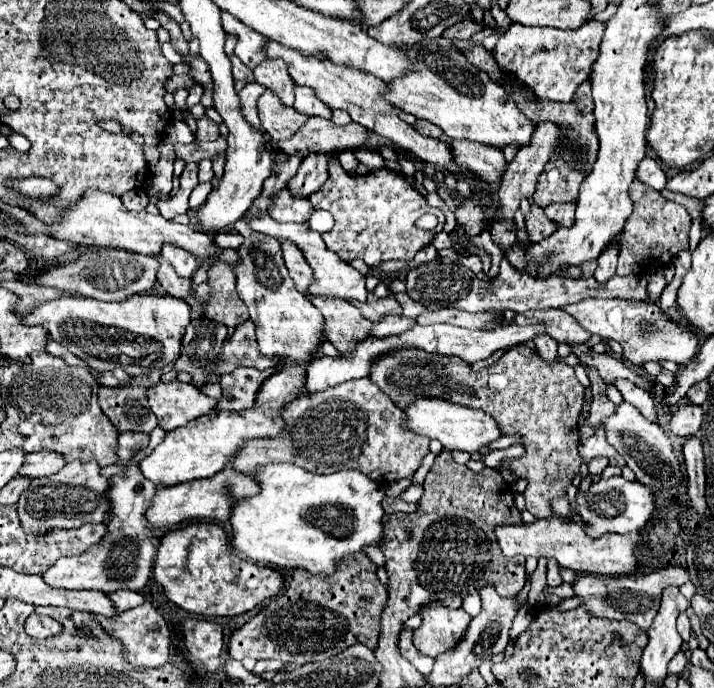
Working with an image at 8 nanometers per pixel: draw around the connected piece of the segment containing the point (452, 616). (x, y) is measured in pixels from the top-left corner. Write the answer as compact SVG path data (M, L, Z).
M428 605L422 609L422 627L416 629L416 647L428 655L428 657L438 657L450 649L454 649L466 635L472 617L464 609L448 609L442 605Z

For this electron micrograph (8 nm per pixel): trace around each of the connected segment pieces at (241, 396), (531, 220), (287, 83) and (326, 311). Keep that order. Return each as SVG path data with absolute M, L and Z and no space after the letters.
M240 367L234 369L232 373L226 373L220 377L220 385L222 385L222 399L218 401L216 409L224 409L224 411L242 411L252 407L252 401L256 397L256 389L260 389L260 381L264 381L264 377L270 377L274 373L274 369L248 369L248 367Z
M532 207L532 211L524 217L526 219L526 231L528 231L528 237L532 241L542 241L544 237L548 237L556 227L556 221L548 219L544 215L544 209L540 207Z
M264 59L260 65L254 67L254 77L256 77L256 83L276 91L280 101L284 101L284 105L294 103L294 87L296 87L296 83L288 75L288 67L284 65L284 61L280 61L280 59Z
M308 295L308 299L324 315L326 319L324 335L340 353L350 353L352 349L356 349L356 345L362 339L370 337L372 321L362 317L360 309L354 303L338 297L324 299L324 297Z

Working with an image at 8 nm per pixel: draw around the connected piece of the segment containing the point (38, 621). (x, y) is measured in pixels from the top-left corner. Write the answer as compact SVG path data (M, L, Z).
M32 613L28 619L26 619L26 633L34 639L46 639L46 637L54 637L62 631L60 623L54 621L52 617L48 615L36 615Z

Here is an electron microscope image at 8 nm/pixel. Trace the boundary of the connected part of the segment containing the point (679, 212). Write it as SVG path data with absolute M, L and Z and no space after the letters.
M642 181L632 183L632 201L634 201L634 213L624 225L624 231L614 237L614 241L620 241L620 257L618 257L618 275L628 273L650 273L654 267L666 267L674 261L674 257L688 249L688 229L692 223L690 213L684 205L678 205L674 201L664 199L656 189L648 187Z

